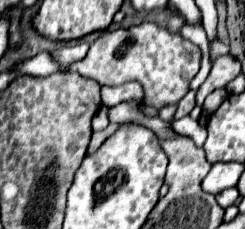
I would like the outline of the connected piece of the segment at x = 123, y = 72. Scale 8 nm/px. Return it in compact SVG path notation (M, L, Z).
M142 22L132 28L104 32L90 46L86 58L72 62L66 72L78 72L102 86L120 86L134 80L144 90L144 104L160 110L168 104L180 102L180 98L190 90L190 80L198 74L200 62L202 50L196 44L154 22Z

